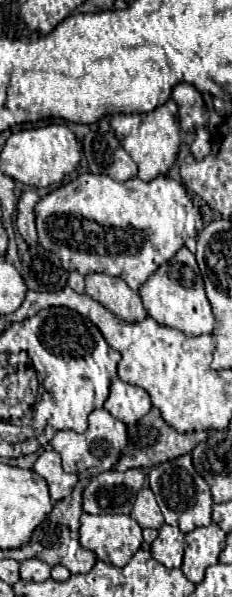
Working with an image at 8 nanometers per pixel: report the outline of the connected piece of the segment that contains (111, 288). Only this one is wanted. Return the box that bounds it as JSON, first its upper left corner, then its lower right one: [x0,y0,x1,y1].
[85,273,147,323]

